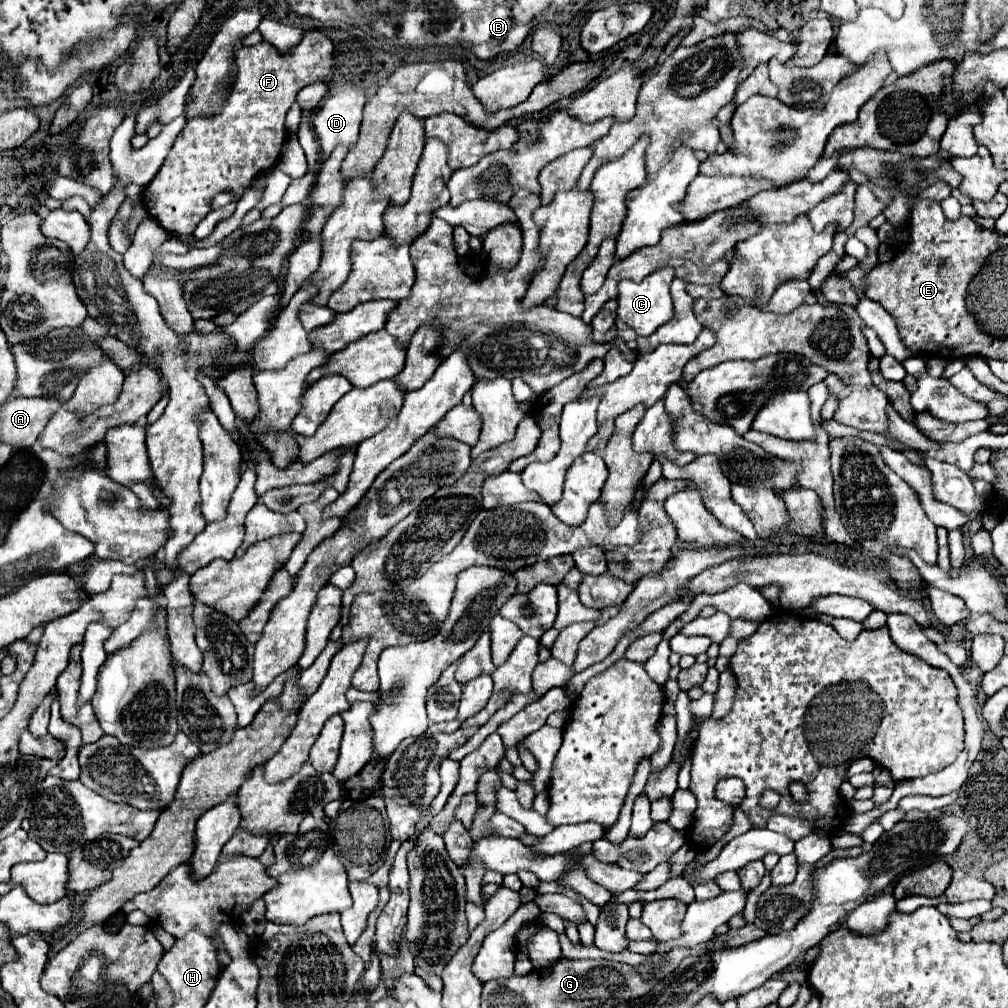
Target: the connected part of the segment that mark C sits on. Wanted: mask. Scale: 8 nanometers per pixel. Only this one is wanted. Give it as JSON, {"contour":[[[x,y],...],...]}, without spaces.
{"contour":[[[662,268],[650,276],[646,276],[642,282],[632,282],[628,278],[620,280],[618,284],[618,318],[636,330],[638,336],[650,336],[654,334],[662,324],[666,324],[672,318],[672,300],[670,300],[670,282],[674,278],[672,268]]]}

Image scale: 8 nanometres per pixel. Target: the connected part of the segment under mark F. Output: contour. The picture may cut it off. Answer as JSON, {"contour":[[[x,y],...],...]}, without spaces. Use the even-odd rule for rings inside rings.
{"contour":[[[308,30],[306,36],[302,38],[302,42],[288,54],[280,54],[272,44],[268,42],[260,42],[256,46],[240,46],[234,52],[234,60],[238,66],[238,74],[236,74],[236,82],[234,88],[230,92],[230,96],[226,98],[224,106],[220,108],[218,114],[212,116],[196,116],[190,118],[184,126],[184,130],[180,132],[180,136],[174,142],[174,148],[170,150],[164,166],[160,168],[160,172],[156,174],[156,178],[148,184],[148,188],[144,190],[144,204],[146,210],[150,212],[152,218],[156,218],[160,222],[162,228],[166,228],[168,232],[174,234],[190,234],[194,232],[194,228],[198,226],[198,222],[210,212],[210,198],[218,192],[232,192],[236,198],[242,196],[242,192],[246,190],[246,186],[250,186],[250,182],[268,172],[272,166],[276,166],[276,162],[280,160],[282,154],[282,146],[288,138],[286,126],[284,126],[284,118],[288,108],[292,106],[292,102],[296,100],[296,94],[316,82],[316,80],[324,80],[328,82],[332,78],[332,42],[318,30]],[[210,126],[216,126],[216,132],[210,132]]]}

